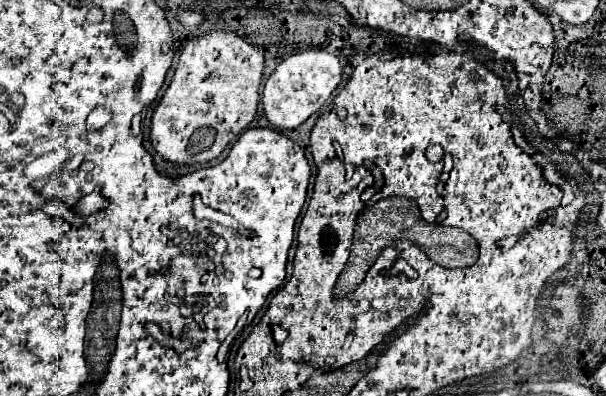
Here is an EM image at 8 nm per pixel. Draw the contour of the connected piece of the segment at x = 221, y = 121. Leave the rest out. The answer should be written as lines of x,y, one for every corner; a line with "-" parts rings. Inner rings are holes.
214,30
204,36
188,40
180,50
174,80
170,82
168,90
164,92
162,100
158,102
152,114
150,142
154,150
166,162
172,162
176,166
192,166
196,162
212,162
214,158
218,158
230,144
230,140
240,136
255,118
262,70
264,54
234,32

